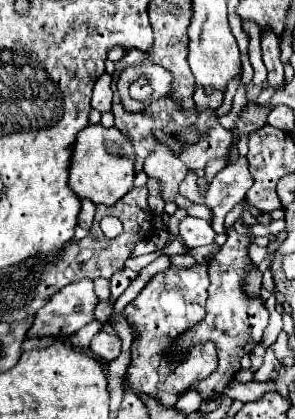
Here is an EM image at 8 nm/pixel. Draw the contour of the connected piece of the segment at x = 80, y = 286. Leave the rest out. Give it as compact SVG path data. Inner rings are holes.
M79 280L61 288L37 314L31 330L27 332L29 338L61 338L71 336L85 324L93 322L93 310L99 304L99 298L93 288L93 280Z

